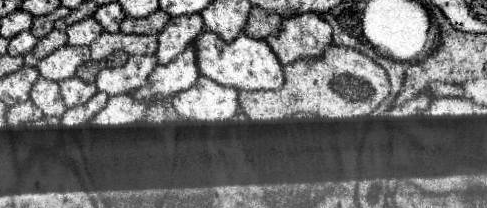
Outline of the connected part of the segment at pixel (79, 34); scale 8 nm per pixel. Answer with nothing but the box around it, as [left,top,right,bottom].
[65,18,103,46]

